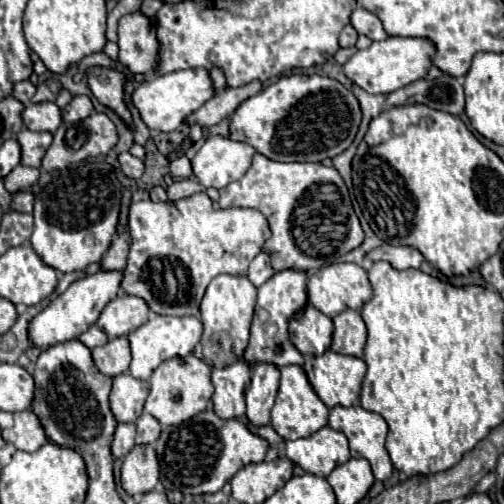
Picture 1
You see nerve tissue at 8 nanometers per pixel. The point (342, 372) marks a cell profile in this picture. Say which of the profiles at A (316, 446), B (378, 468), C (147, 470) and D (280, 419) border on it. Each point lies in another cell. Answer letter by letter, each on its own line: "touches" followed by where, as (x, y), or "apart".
A: apart
B: touches (344, 406)
C: apart
D: touches (313, 389)

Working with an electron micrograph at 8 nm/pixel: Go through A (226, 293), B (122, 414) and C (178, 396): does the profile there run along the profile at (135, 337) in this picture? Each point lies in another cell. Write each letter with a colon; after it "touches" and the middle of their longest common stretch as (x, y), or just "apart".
A: touches (200, 336)
B: touches (135, 377)
C: touches (168, 359)

